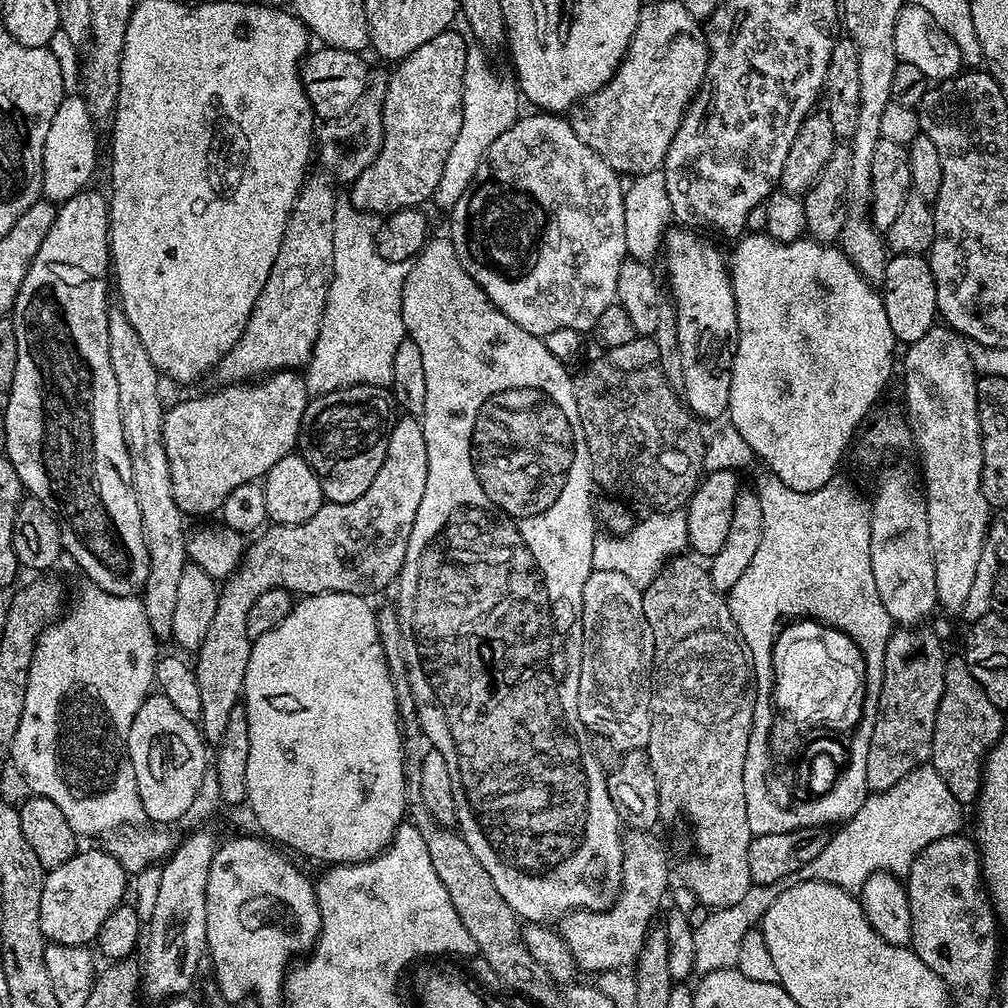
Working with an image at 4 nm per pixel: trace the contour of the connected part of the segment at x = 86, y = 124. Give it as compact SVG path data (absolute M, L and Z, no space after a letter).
M68 94L64 101L54 110L54 122L50 122L50 130L46 133L46 146L42 146L42 196L45 200L63 202L74 198L74 194L85 191L96 172L96 128L83 95Z

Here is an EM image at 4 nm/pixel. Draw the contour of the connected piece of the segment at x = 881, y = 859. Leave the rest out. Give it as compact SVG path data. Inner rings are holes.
M931 764L915 768L906 779L895 783L889 790L871 793L860 810L845 821L836 834L834 832L829 837L822 854L814 858L813 862L778 882L752 884L745 897L734 906L709 911L701 927L692 931L696 972L704 975L714 970L735 967L744 934L760 922L778 894L798 882L828 881L839 888L856 892L872 873L886 871L893 875L907 875L914 858L930 842L955 836L963 829L962 812L962 806Z

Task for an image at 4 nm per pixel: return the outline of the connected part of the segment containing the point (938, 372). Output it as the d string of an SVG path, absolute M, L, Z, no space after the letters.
M934 326L918 342L907 345L904 356L904 408L906 413L906 423L911 439L916 444L916 452L920 455L920 472L924 475L922 480L922 499L926 506L926 522L928 523L928 533L930 534L930 554L934 558L934 582L936 583L936 603L941 609L948 612L960 614L966 604L966 598L970 595L970 586L973 585L974 574L977 573L978 560L982 557L982 552L986 547L988 539L988 525L990 523L990 509L986 498L982 498L982 438L980 437L980 419L978 418L978 402L973 402L972 395L976 393L976 381L978 373L976 367L972 365L972 359L968 353L969 343L964 337L953 332L947 326Z

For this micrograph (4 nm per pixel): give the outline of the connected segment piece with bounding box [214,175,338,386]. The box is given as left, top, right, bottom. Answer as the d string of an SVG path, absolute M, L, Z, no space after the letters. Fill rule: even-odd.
M312 175L305 179L288 219L282 246L278 246L278 258L274 258L274 266L270 266L270 278L266 278L266 286L262 286L258 302L254 302L254 310L246 322L246 330L242 330L242 338L238 338L235 346L222 357L214 369L214 376L221 380L221 385L255 382L265 376L271 376L274 372L300 370L312 357L322 326L326 294L330 290L334 274L334 210L338 197L332 189L333 181L329 180L324 176Z

